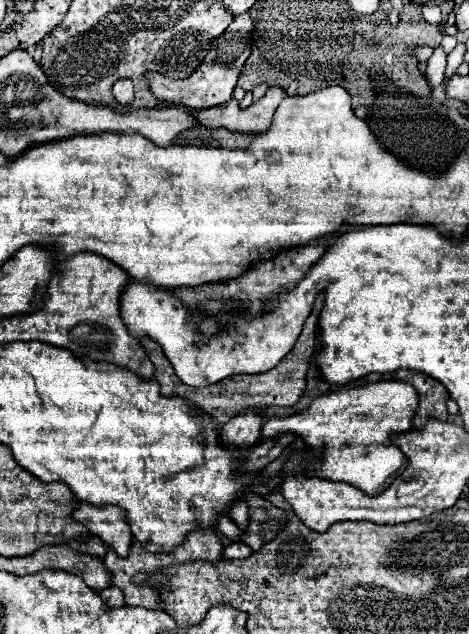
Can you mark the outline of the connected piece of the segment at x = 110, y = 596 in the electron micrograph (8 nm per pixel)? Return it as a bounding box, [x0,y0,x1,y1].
[99,586,125,608]

